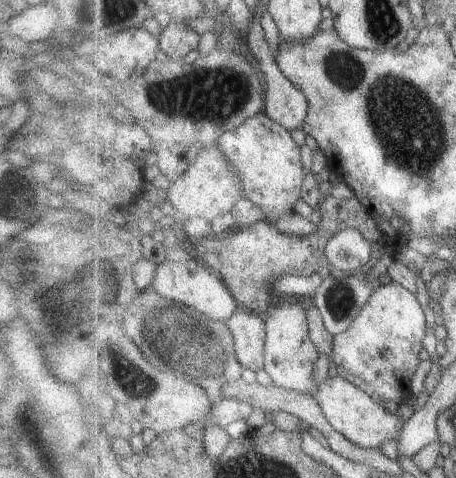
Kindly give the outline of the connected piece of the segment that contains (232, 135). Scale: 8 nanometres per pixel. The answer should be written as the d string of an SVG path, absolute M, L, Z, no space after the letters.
M260 112L240 127L224 132L221 138L217 138L216 144L223 158L237 174L245 190L243 197L259 206L267 214L267 221L276 223L281 216L293 211L301 198L305 170L301 166L299 146L293 140L289 129Z

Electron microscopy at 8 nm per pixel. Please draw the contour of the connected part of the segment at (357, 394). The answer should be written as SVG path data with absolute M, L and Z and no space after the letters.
M339 374L321 382L315 390L315 398L327 422L357 446L379 449L389 440L398 440L403 430L404 424L398 412L389 412L384 404L373 400L368 392L357 388L357 385L351 384Z

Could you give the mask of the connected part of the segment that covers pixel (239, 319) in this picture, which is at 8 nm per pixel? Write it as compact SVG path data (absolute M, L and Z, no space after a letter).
M240 308L225 322L233 332L234 348L244 368L260 371L265 366L266 321L249 309Z

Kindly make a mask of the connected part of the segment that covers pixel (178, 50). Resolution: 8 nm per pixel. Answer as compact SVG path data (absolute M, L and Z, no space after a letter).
M173 21L162 28L160 44L168 58L179 60L200 46L201 36L182 21Z

